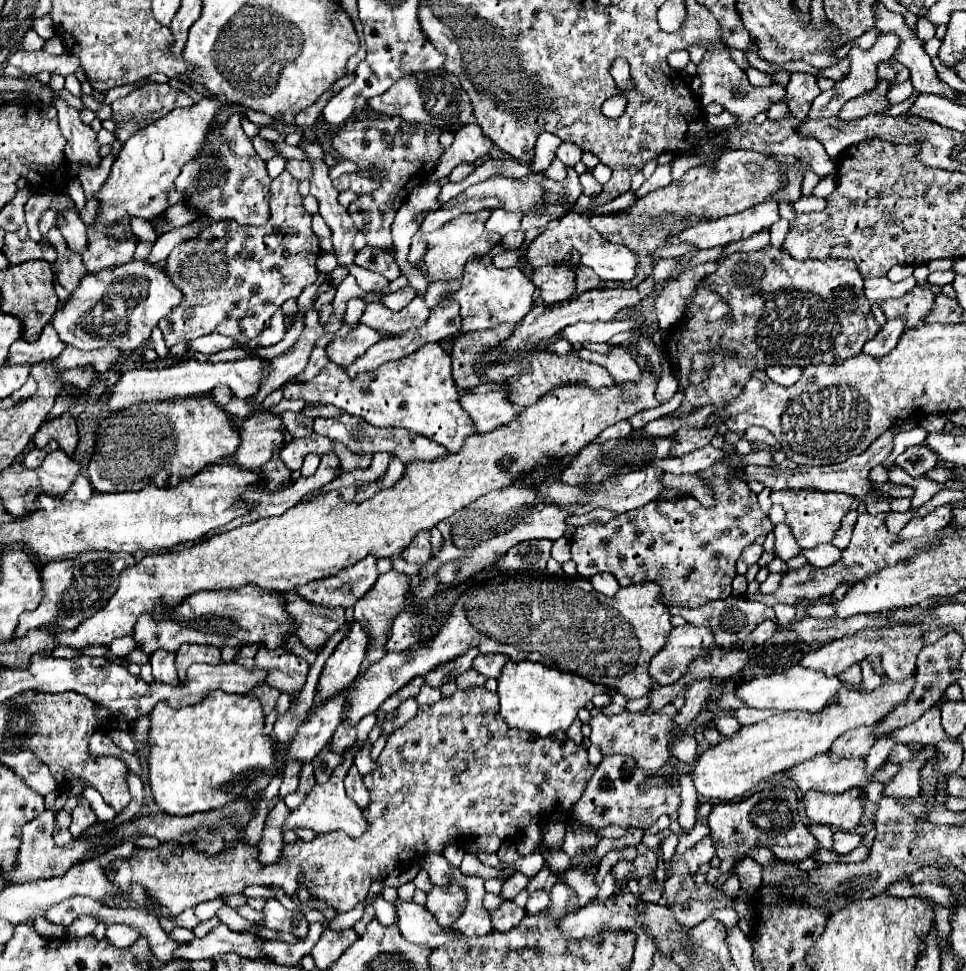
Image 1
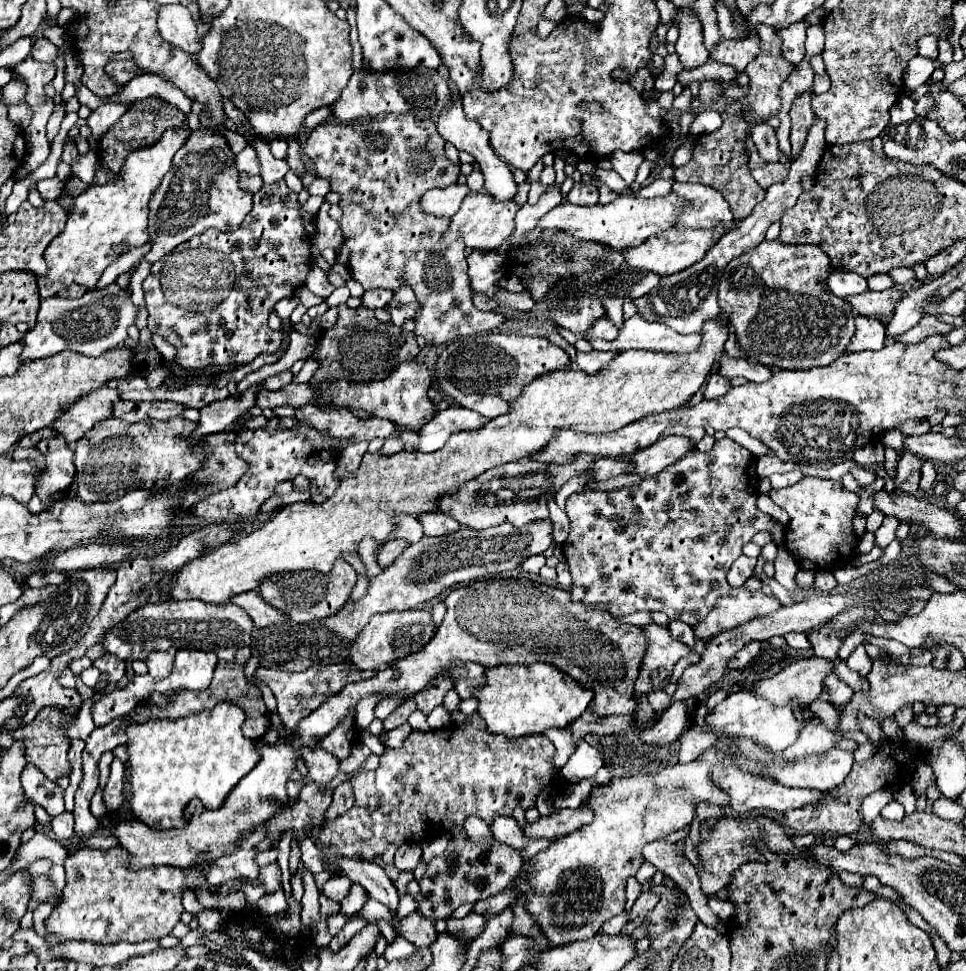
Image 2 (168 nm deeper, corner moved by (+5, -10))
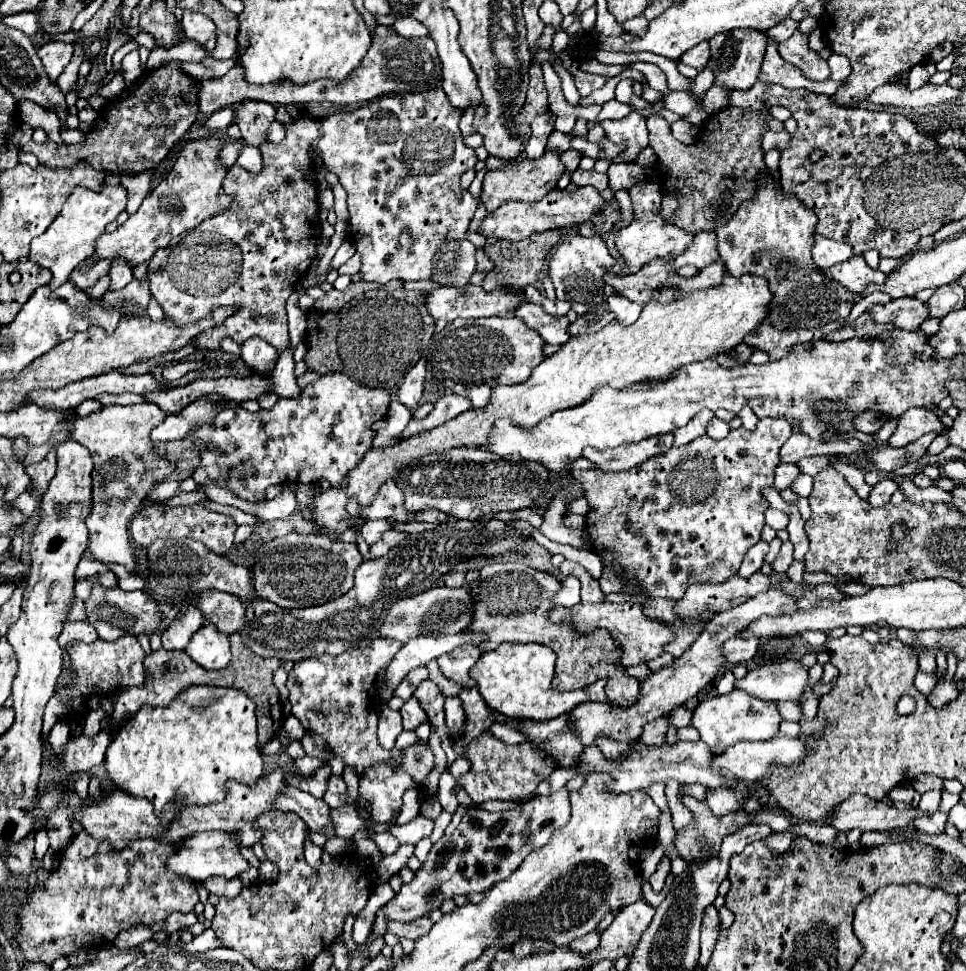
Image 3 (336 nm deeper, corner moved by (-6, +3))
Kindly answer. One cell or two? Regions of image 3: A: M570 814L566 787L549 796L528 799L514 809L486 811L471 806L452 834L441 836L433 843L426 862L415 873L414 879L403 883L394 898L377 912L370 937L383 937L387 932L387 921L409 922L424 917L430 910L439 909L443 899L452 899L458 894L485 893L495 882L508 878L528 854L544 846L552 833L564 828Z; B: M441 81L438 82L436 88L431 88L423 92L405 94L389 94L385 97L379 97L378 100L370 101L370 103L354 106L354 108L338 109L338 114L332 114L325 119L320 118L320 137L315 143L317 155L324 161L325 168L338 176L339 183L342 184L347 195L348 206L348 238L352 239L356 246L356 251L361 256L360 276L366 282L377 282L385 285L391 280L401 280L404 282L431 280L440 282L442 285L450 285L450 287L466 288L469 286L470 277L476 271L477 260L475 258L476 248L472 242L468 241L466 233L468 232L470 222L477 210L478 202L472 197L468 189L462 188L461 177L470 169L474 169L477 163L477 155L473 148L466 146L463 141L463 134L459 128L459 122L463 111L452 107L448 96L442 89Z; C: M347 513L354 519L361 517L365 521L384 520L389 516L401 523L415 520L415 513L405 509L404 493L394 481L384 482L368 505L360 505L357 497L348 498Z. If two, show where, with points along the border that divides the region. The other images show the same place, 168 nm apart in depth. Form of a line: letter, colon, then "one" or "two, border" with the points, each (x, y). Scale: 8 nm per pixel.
A: one
B: one
C: one

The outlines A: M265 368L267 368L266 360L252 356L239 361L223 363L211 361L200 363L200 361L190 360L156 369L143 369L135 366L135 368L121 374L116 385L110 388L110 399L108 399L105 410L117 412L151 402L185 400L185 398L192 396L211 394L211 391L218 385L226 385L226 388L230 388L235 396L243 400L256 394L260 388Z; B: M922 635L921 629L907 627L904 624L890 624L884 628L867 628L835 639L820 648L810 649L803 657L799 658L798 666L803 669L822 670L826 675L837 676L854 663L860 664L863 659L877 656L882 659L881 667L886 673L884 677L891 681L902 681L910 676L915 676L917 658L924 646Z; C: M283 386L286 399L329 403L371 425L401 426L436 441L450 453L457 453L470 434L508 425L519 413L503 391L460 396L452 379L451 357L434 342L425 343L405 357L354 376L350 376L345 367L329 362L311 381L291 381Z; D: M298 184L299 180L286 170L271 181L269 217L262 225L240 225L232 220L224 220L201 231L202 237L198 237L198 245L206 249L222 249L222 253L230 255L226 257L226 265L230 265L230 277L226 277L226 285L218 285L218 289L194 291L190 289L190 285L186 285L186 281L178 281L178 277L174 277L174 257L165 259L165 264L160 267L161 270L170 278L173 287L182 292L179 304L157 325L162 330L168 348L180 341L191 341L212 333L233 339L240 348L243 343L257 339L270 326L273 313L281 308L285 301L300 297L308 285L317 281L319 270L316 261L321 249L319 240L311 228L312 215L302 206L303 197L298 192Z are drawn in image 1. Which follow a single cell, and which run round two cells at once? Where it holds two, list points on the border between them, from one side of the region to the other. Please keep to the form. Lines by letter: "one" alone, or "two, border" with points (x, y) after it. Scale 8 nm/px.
A: one
B: one
C: two, border (461, 396), (458, 399), (458, 404), (466, 413), (471, 425), (478, 431)
D: one

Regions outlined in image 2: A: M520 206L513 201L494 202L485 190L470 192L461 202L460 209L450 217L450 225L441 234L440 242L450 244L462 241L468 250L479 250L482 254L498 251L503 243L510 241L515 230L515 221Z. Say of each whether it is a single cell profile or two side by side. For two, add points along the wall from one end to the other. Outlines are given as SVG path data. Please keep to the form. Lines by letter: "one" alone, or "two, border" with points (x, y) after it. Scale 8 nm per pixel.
A: one

